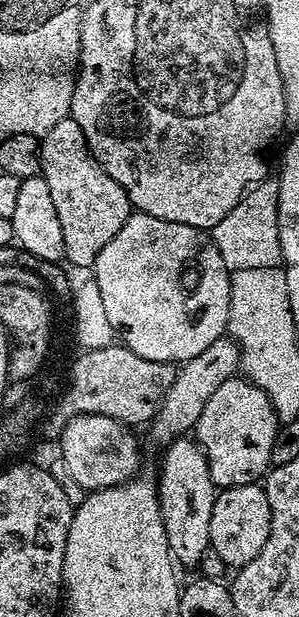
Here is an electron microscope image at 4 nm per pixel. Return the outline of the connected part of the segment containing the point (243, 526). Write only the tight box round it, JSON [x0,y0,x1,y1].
[210,483,270,570]

